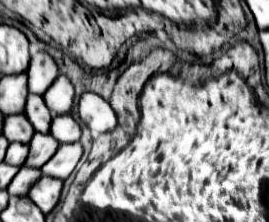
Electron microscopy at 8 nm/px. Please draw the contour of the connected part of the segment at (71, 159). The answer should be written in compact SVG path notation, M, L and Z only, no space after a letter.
M67 143L67 145L59 145L57 153L51 157L51 161L47 165L41 167L41 173L43 175L49 175L49 177L57 177L57 179L67 179L75 165L79 163L81 159L81 143Z

